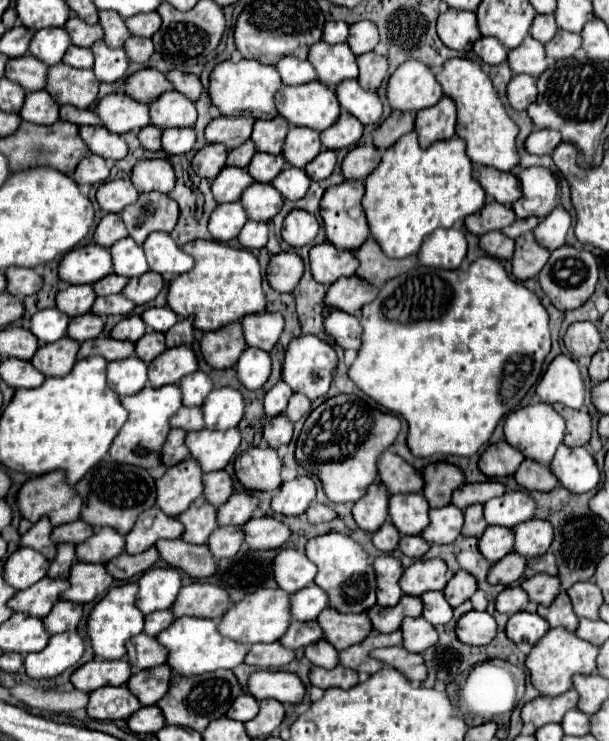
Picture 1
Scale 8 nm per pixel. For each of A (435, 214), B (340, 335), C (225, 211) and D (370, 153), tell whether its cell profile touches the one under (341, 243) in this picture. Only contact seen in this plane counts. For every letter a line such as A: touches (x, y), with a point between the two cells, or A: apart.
A: touches (364, 209)
B: apart
C: apart
D: touches (354, 179)

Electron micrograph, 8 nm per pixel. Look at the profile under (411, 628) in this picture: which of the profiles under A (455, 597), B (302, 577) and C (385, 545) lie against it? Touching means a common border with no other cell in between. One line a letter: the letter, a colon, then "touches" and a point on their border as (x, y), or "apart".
A: apart
B: apart
C: apart

